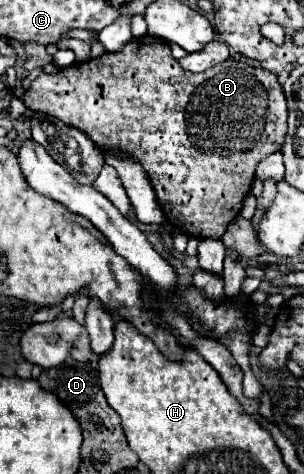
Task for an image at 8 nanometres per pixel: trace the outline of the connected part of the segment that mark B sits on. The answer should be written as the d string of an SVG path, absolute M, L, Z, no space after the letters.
M143 36L139 40L131 40L125 48L121 48L119 52L105 52L99 58L91 58L83 64L71 64L69 68L61 68L57 74L41 74L37 76L27 92L25 92L25 104L31 110L39 110L39 112L49 112L51 116L59 118L61 122L65 122L67 126L75 126L81 132L85 132L103 154L127 154L127 156L135 156L139 158L141 166L145 168L155 192L157 192L157 200L163 208L165 220L169 224L173 224L179 232L187 234L187 236L195 236L195 238L221 238L227 230L227 226L241 214L241 206L245 196L251 192L251 184L255 180L255 168L261 160L265 160L269 154L277 152L283 148L285 142L285 134L287 134L287 100L285 100L285 92L277 80L277 74L267 72L265 68L255 68L251 64L247 64L245 60L235 60L229 58L205 72L199 74L191 74L189 70L181 68L179 60L169 56L169 44L165 42L151 42L149 36Z

